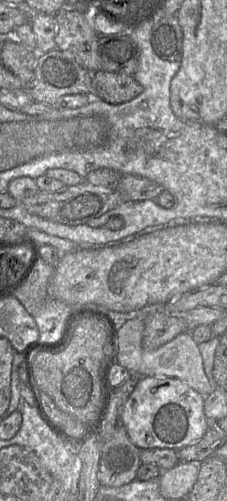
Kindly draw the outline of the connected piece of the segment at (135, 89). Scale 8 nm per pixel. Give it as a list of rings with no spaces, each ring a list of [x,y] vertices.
[[[103,69],[92,74],[93,98],[99,98],[112,104],[120,104],[130,101],[143,91],[143,87],[132,75],[108,72]]]

